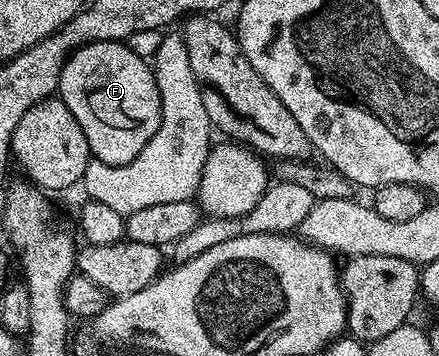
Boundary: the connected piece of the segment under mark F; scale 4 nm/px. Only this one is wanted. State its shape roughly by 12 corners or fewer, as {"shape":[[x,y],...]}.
{"shape":[[89,42],[57,89],[103,164],[131,164],[161,123],[152,65]]}

